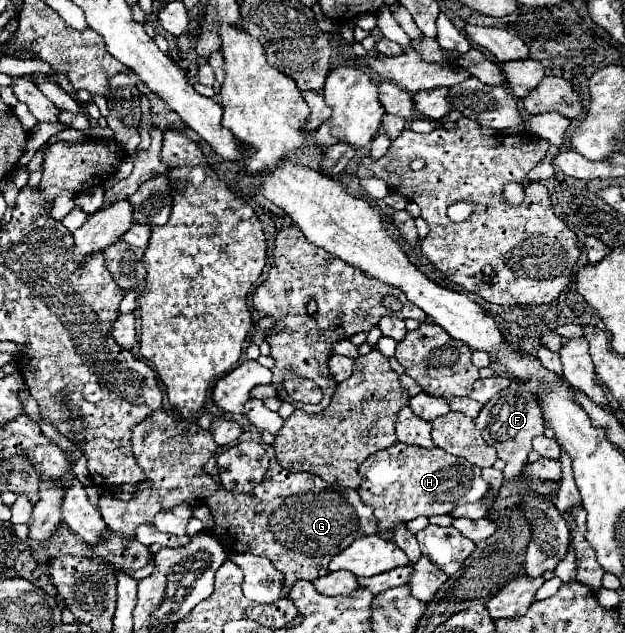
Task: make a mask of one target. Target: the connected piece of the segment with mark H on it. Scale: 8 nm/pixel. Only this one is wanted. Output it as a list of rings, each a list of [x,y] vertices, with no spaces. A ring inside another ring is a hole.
[[[401,442],[371,454],[359,466],[359,474],[361,486],[357,492],[365,504],[373,506],[377,532],[385,540],[393,538],[393,528],[399,524],[405,524],[417,516],[449,514],[461,504],[481,500],[489,488],[481,476],[481,468],[465,458],[451,456],[441,448],[423,450],[419,446],[407,446]]]

